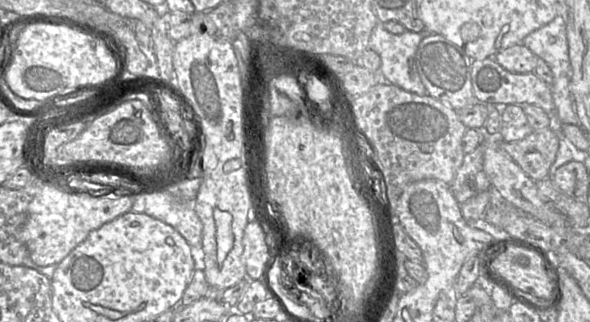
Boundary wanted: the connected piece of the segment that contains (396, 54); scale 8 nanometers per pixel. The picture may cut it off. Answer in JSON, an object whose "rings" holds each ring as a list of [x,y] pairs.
{"rings":[[[377,22],[370,36],[368,49],[373,50],[380,56],[380,70],[383,79],[407,92],[415,93],[419,96],[428,95],[416,67],[416,52],[422,39],[431,34],[435,33],[424,29],[421,32],[406,30],[400,35],[394,35],[384,28],[382,22]]]}

